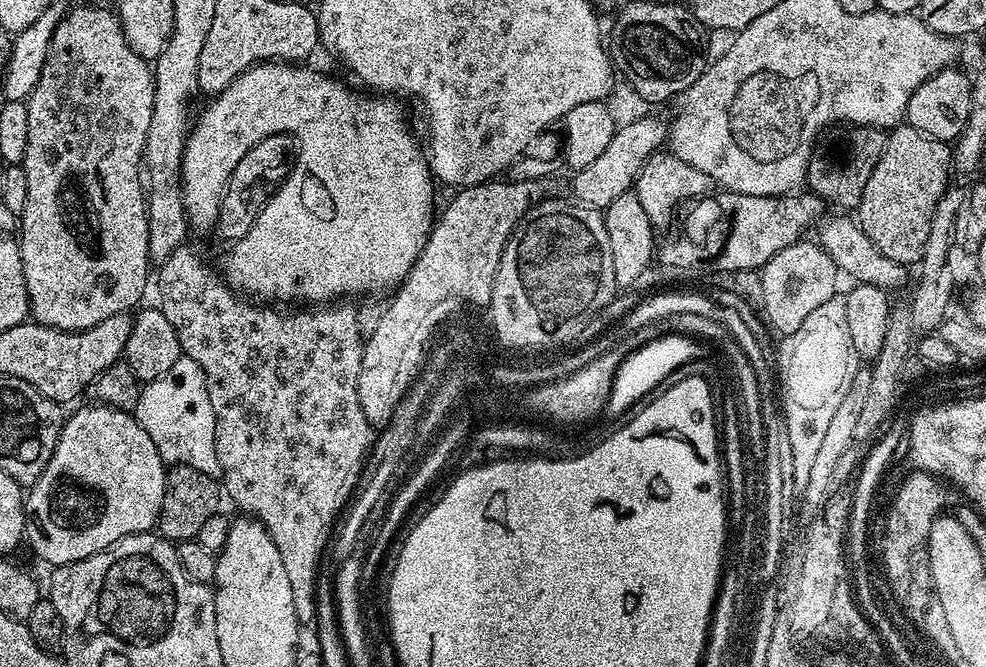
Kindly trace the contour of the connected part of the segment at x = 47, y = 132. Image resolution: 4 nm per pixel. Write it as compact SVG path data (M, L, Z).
M76 8L69 11L60 25L54 30L48 47L48 57L42 66L42 74L26 103L30 114L30 138L26 142L26 154L22 167L26 174L26 202L18 220L18 243L20 261L24 271L24 281L28 291L28 311L31 319L46 328L56 328L59 332L82 332L92 328L98 322L110 318L119 312L128 312L131 304L140 300L144 292L144 283L148 280L148 205L142 183L142 157L144 143L148 137L150 114L154 106L152 90L153 69L141 56L134 54L120 28L120 21L115 11L107 12L104 8Z

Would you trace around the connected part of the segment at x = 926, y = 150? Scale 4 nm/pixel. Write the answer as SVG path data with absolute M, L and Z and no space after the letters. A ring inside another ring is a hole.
M897 126L887 133L882 158L878 158L878 166L874 166L874 174L870 174L866 190L862 190L862 198L854 209L854 216L862 231L876 243L876 249L893 265L915 265L923 257L926 238L930 234L930 222L940 199L950 187L948 175L953 175L953 172L954 152L945 141L930 138L911 126Z

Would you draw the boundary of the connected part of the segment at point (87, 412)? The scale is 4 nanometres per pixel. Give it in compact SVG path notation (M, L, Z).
M87 406L64 421L60 441L42 474L27 489L24 500L26 544L29 544L48 566L84 560L109 548L123 536L155 529L164 497L166 465L158 454L156 444L135 415L116 408Z

